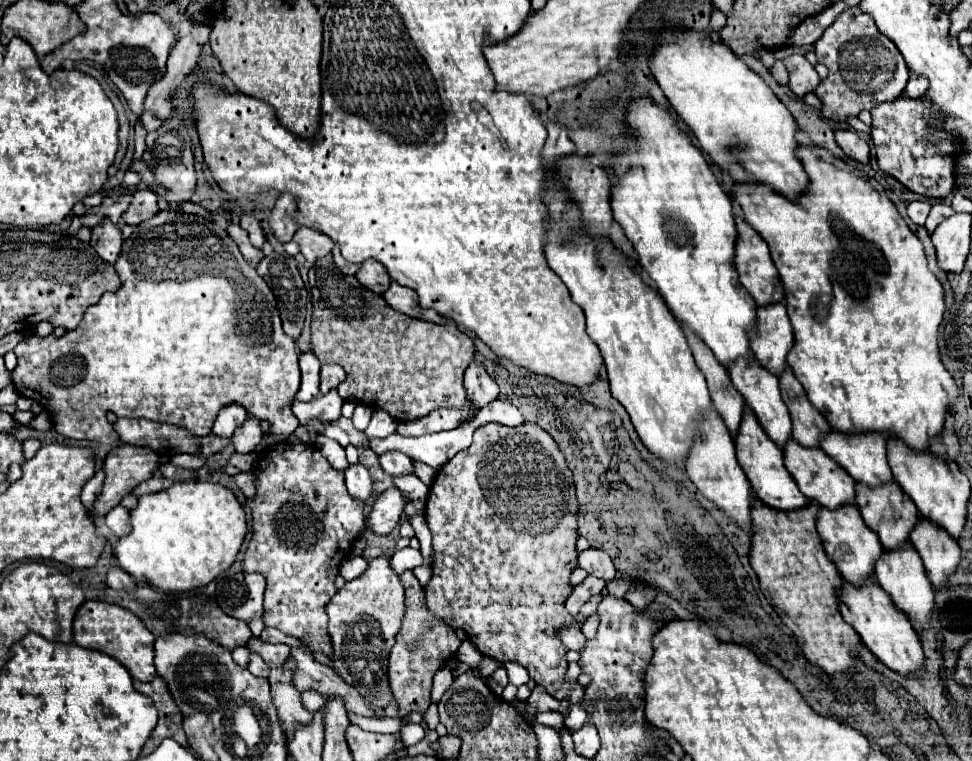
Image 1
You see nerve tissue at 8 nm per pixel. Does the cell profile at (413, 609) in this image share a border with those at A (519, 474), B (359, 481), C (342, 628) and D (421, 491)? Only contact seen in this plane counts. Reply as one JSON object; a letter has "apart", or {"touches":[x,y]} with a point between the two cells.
{"A":{"touches":[427,607]},"B":"apart","C":{"touches":[395,638]},"D":"apart"}

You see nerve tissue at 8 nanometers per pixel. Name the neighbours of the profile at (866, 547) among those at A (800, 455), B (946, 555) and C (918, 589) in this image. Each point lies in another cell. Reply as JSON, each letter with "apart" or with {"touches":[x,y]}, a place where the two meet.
{"A":{"touches":[836,508]},"B":"apart","C":{"touches":[875,563]}}

